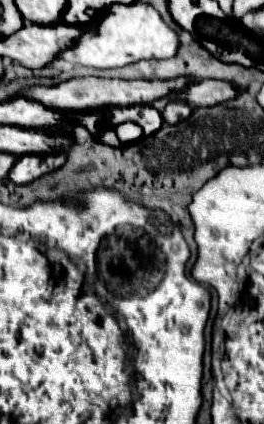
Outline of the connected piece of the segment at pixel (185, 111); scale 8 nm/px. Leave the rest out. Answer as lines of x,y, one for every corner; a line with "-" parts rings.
170,101
170,103
166,105
162,117
164,117
164,121
166,121
168,125
176,125
178,121
184,121
186,117
190,117
190,113
192,113
190,105
178,103
178,101

